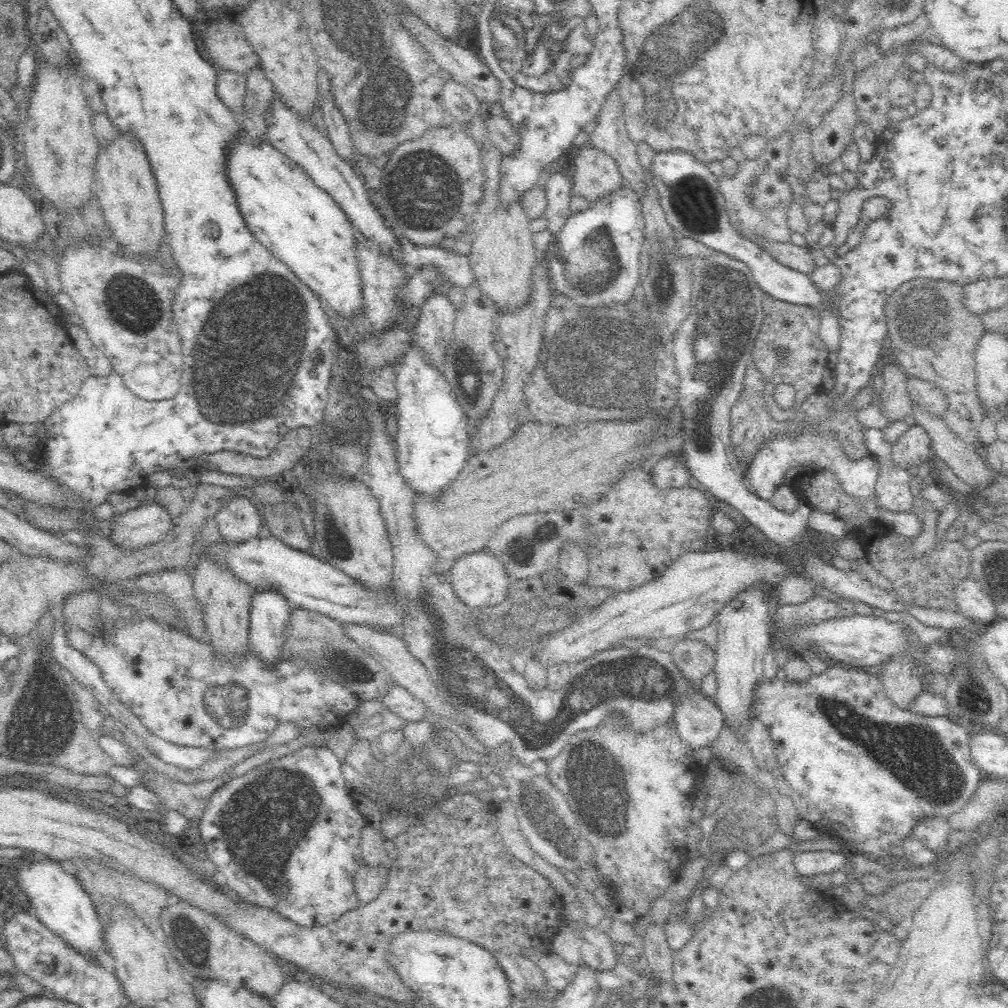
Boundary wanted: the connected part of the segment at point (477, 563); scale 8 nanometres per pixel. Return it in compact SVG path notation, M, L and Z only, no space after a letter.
M488 548L476 552L468 552L452 568L452 586L456 596L472 608L486 608L486 606L496 606L507 598L510 576L503 562L492 554Z

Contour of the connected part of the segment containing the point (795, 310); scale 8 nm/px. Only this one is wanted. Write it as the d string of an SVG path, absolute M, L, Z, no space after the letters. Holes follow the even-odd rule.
M778 299L773 301L770 316L763 317L760 331L753 343L751 361L754 362L756 369L760 371L762 379L764 379L763 397L767 410L778 422L780 420L782 423L789 422L784 418L795 419L796 414L805 403L805 398L812 393L817 393L820 387L818 382L822 381L822 368L825 368L826 356L829 354L826 344L820 340L820 322L821 317L818 316L814 307L792 304ZM781 351L788 351L786 358L780 358ZM808 372L810 372L810 376L806 378ZM782 382L792 384L792 387L796 389L796 402L794 402L794 408L790 408L790 410L782 410L774 400L774 390Z

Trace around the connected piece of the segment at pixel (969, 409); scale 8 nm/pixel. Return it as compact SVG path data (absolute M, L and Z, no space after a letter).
M916 278L900 288L886 300L886 324L892 340L892 357L900 368L916 378L924 378L940 386L948 398L948 412L942 415L944 423L965 440L973 450L981 450L978 426L984 418L980 400L976 396L974 380L974 351L982 334L982 315L970 314L974 310L964 297L964 284L948 280Z

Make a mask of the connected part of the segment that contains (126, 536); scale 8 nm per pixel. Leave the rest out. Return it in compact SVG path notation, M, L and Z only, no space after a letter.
M157 500L154 502L143 502L139 507L130 509L113 518L114 528L112 528L112 541L118 545L124 545L126 549L137 549L151 544L156 544L166 538L166 534L174 530L177 519L170 517L170 512Z

